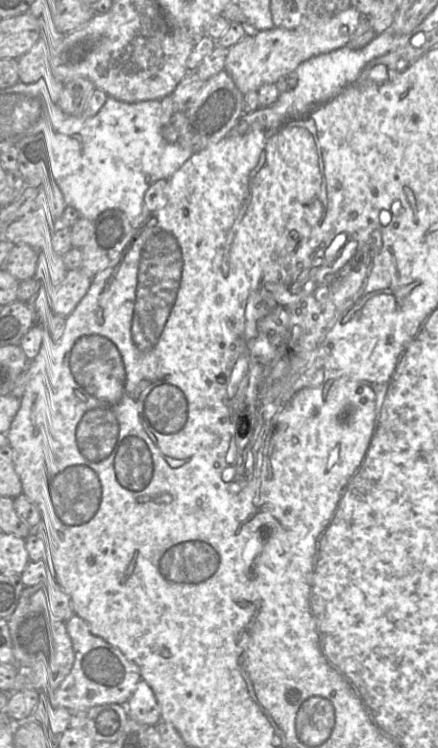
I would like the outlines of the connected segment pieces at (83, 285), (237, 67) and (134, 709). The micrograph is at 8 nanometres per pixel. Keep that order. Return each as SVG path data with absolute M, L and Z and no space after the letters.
M80 269L67 270L64 280L50 289L53 310L66 318L77 307L91 285L91 278Z
M350 7L346 10L336 12L326 22L315 27L304 27L293 30L274 27L265 31L254 31L250 29L237 44L227 50L225 70L243 95L257 91L265 84L276 84L282 77L291 77L294 86L296 83L294 71L297 66L315 55L346 46L358 28L363 16L369 18L368 15L362 15L357 9Z
M140 681L131 697L125 704L130 719L149 727L161 721L160 708L152 689Z

